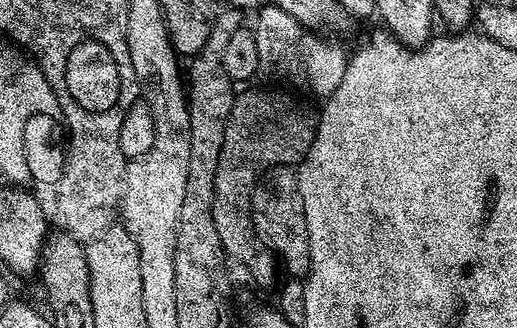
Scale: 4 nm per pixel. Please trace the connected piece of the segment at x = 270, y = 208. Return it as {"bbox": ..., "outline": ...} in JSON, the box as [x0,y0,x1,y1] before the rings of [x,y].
{"bbox":[251,167,311,279],"outline":[[[275,167],[263,173],[251,199],[252,219],[259,238],[272,250],[284,270],[287,268],[298,279],[306,278],[311,260],[298,172],[291,167]]]}

